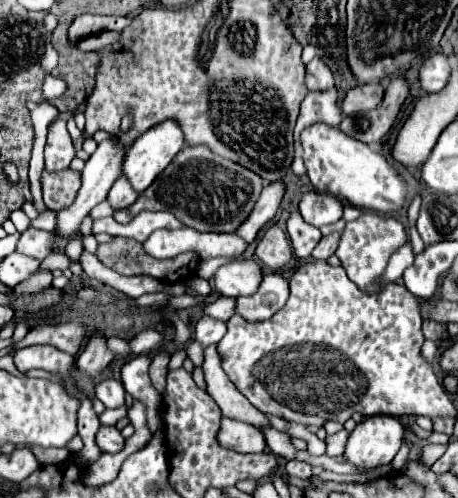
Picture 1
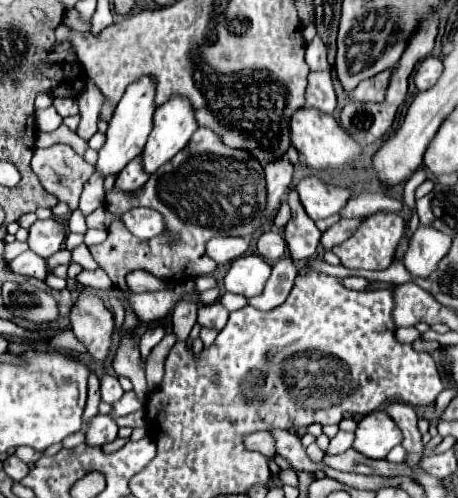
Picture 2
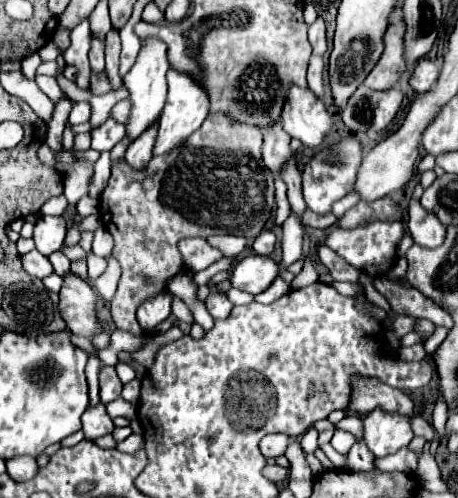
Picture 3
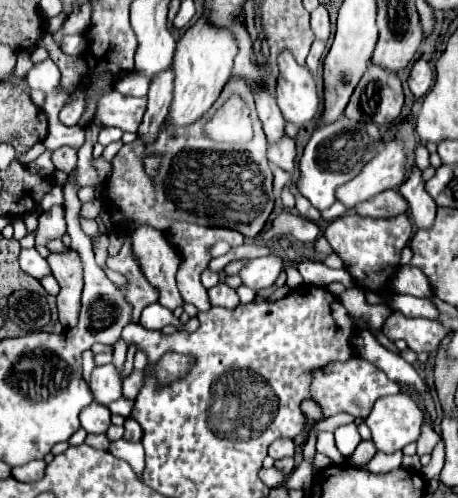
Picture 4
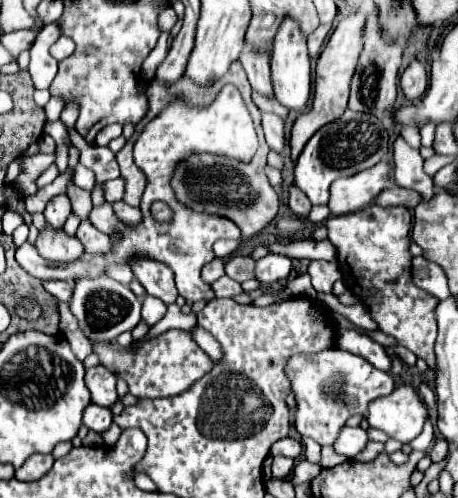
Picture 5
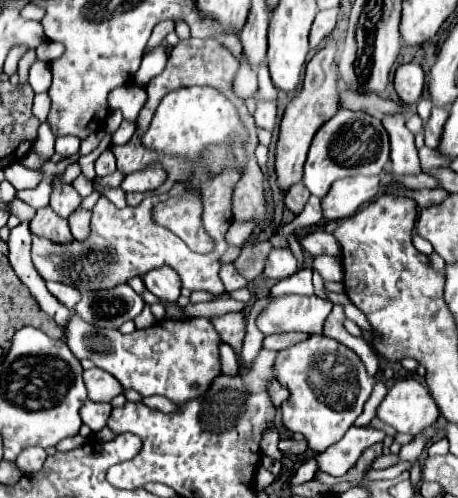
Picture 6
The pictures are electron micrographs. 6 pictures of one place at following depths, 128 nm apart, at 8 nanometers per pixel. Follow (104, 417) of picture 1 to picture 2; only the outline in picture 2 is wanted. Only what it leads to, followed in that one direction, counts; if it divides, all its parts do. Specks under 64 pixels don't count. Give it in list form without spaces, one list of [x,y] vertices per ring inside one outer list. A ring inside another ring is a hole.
[[[126,392],[114,406],[112,406],[112,412],[110,412],[110,418],[116,420],[120,416],[126,416],[130,412],[136,412],[140,410],[140,402],[136,400],[136,396],[132,396],[132,392]]]

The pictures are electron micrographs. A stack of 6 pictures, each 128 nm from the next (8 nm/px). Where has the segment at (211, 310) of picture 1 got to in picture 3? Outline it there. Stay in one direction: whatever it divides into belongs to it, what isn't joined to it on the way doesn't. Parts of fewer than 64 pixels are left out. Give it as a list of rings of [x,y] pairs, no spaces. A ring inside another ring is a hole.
[[[230,288],[230,290],[226,292],[226,296],[228,296],[228,300],[230,300],[234,306],[240,306],[240,304],[250,304],[250,302],[254,300],[254,296],[252,296],[252,294],[240,292],[240,290],[236,290],[236,288]]]

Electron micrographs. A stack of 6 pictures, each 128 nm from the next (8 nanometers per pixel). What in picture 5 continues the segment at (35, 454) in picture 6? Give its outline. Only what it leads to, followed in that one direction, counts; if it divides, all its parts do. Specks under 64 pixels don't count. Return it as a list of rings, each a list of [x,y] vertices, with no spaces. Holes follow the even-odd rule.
[[[36,454],[30,456],[18,470],[16,470],[16,478],[22,482],[32,482],[32,480],[40,480],[54,464],[52,454]]]

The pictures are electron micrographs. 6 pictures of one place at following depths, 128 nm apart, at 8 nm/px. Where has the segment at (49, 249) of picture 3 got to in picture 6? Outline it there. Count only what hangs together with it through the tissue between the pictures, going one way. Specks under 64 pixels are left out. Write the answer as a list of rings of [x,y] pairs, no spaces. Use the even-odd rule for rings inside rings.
[[[56,182],[54,184],[54,190],[52,190],[52,196],[50,196],[50,208],[62,216],[62,218],[68,218],[78,206],[80,206],[82,198],[78,196],[78,192],[72,188],[72,184],[62,184],[62,182]]]

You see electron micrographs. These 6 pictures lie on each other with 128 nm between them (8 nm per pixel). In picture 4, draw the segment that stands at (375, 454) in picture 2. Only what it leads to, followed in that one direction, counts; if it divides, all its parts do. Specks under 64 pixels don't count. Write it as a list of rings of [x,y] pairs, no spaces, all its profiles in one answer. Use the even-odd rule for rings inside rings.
[[[400,394],[376,400],[370,416],[364,422],[372,432],[376,450],[392,454],[418,440],[424,414],[410,396]]]

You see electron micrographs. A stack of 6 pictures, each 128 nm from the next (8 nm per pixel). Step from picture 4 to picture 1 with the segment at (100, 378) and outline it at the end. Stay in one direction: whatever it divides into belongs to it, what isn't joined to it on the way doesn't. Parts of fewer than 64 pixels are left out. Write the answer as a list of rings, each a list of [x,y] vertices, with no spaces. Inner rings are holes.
[[[108,378],[108,380],[102,380],[98,386],[96,386],[96,398],[106,406],[106,408],[120,408],[124,406],[124,386],[120,380],[114,380],[114,378]]]

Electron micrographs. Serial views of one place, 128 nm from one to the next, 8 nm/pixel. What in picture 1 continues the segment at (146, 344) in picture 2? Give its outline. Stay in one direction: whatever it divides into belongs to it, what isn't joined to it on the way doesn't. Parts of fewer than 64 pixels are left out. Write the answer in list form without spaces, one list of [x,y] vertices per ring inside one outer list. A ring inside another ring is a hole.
[[[138,356],[132,358],[124,368],[122,368],[122,382],[126,392],[144,404],[146,408],[146,420],[150,432],[154,434],[158,430],[160,419],[160,408],[162,408],[162,394],[154,388],[150,374],[148,374],[150,358],[148,356]]]

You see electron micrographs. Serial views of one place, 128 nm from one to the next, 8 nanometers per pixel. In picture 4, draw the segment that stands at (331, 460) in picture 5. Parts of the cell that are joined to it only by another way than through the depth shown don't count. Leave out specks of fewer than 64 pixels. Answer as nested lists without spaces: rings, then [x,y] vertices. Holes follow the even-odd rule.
[[[322,432],[320,436],[318,436],[318,440],[316,440],[316,450],[318,452],[322,452],[322,454],[326,454],[328,458],[332,458],[332,462],[338,462],[340,464],[340,452],[336,450],[336,446],[334,446],[334,436],[330,434],[330,432]]]

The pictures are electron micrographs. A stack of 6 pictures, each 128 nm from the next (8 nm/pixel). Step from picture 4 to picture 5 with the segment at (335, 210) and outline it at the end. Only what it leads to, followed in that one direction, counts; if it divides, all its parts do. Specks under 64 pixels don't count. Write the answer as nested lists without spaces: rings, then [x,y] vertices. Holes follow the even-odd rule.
[[[314,206],[312,212],[308,214],[308,220],[314,222],[314,224],[320,224],[320,222],[324,222],[328,218],[330,218],[330,208],[328,206]]]

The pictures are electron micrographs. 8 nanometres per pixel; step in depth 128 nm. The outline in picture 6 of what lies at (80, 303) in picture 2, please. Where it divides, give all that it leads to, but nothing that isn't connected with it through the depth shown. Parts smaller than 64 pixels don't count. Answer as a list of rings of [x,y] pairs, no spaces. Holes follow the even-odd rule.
[[[50,206],[46,208],[40,208],[34,216],[34,220],[30,222],[30,232],[34,236],[40,236],[40,238],[46,238],[54,244],[70,244],[74,242],[76,238],[72,236],[70,232],[70,226],[68,226],[68,220],[56,216]]]

